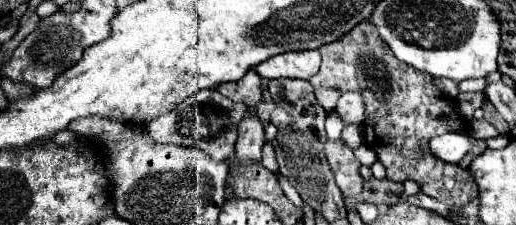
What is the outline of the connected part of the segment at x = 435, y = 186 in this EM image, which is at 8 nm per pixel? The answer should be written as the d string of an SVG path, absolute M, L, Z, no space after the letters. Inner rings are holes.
M369 20L357 24L351 32L337 42L325 44L321 50L321 70L309 80L315 88L337 86L343 92L357 90L365 98L367 118L363 122L365 144L377 152L379 162L387 168L387 178L395 182L415 180L425 194L445 202L449 206L463 206L477 198L477 184L471 174L457 164L435 158L429 150L429 140L445 132L465 130L467 124L457 110L455 100L447 98L433 86L433 78L425 72L407 68L395 54L383 44ZM371 130L375 138L371 138Z

